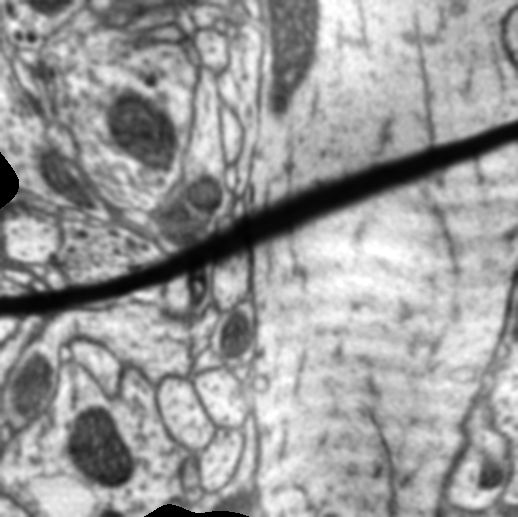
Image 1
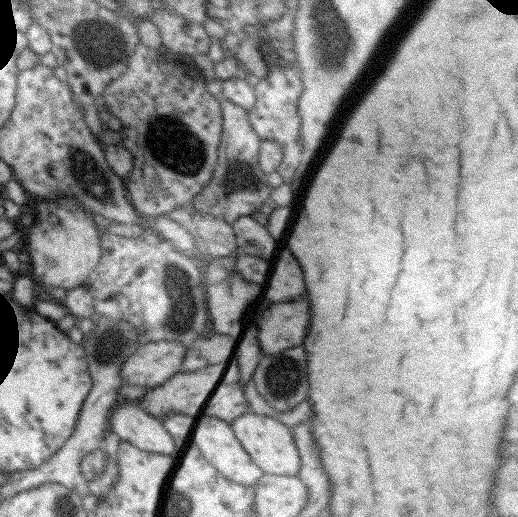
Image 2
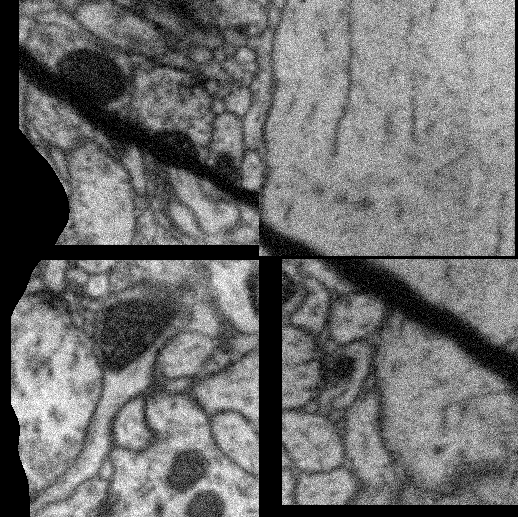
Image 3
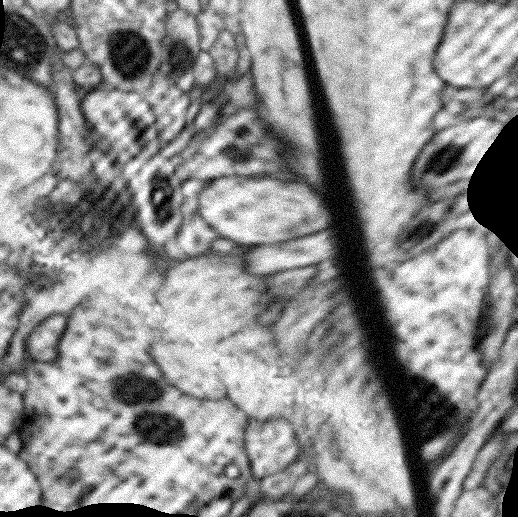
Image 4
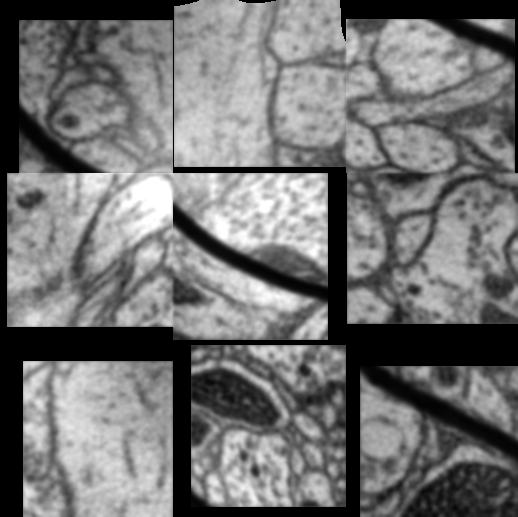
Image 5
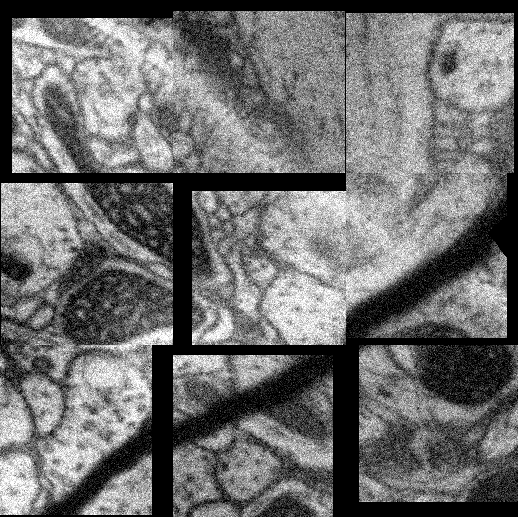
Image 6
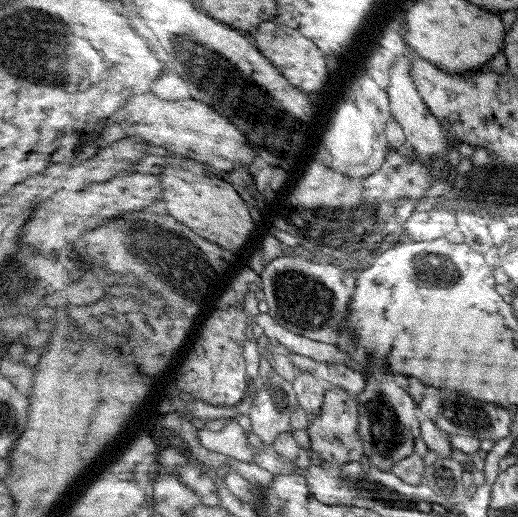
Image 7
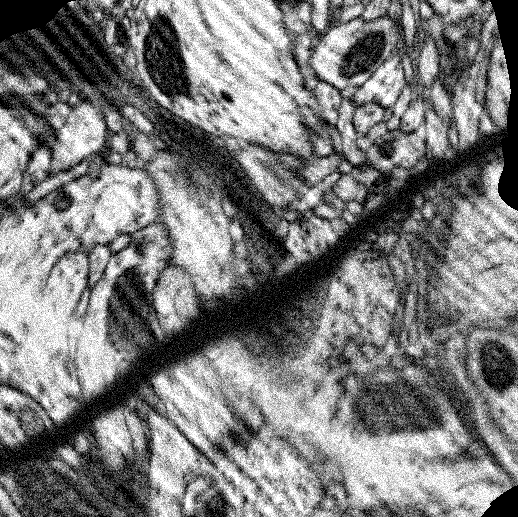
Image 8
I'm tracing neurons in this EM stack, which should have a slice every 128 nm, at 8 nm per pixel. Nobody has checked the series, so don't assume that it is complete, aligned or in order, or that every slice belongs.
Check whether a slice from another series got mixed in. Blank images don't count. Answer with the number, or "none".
none

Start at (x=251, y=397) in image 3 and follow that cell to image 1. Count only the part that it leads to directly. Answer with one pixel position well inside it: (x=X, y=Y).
(x=145, y=337)

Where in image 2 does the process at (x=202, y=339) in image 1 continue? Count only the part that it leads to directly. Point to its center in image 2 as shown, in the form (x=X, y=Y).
(x=249, y=351)

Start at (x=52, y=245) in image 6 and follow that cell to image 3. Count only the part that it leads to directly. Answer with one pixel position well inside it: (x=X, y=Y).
(x=102, y=205)

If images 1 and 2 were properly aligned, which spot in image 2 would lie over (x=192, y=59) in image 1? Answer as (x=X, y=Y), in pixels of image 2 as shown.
(x=218, y=105)

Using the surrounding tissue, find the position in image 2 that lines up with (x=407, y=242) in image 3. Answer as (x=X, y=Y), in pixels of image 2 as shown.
(x=416, y=186)

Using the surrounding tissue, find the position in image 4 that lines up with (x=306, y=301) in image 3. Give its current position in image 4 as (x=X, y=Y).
(x=188, y=244)

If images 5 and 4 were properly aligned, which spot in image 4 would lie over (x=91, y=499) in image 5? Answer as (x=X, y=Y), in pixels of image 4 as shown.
(x=274, y=14)

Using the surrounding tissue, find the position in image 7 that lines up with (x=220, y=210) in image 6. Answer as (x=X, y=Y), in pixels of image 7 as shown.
(x=256, y=296)

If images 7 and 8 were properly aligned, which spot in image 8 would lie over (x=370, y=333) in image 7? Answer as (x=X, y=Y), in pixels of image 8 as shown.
(x=261, y=97)

